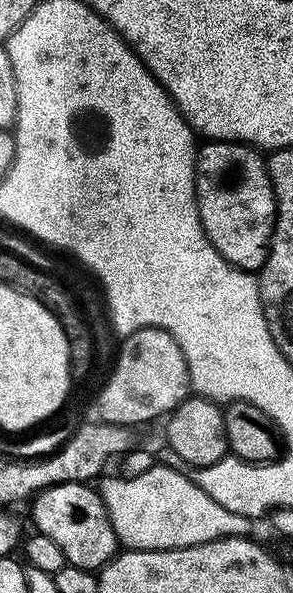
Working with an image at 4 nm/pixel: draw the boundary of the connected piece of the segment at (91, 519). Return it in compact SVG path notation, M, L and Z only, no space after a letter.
M61 483L39 491L32 500L37 534L52 537L60 545L67 564L85 571L97 572L120 550L108 509L101 494L84 483Z

